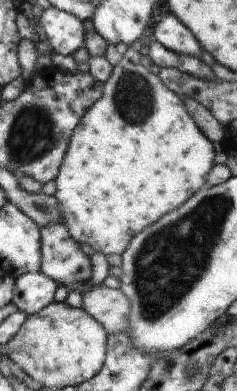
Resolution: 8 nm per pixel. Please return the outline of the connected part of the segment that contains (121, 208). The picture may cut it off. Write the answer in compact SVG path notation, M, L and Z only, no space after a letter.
M129 46L120 62L113 67L111 76L103 83L101 98L96 103L93 103L93 106L81 117L81 122L73 129L68 151L65 153L58 175L55 178L57 191L53 196L60 202L64 218L63 226L78 244L79 242L89 244L93 250L104 252L107 255L122 255L126 251L129 242L131 242L133 234L141 232L151 222L159 220L163 214L179 208L200 188L207 186L208 174L215 165L213 163L215 158L213 143L201 132L201 129L195 124L194 118L186 111L182 98L177 93L169 90L158 75L147 69L147 65L148 63L142 58L139 51L135 51L132 46Z

